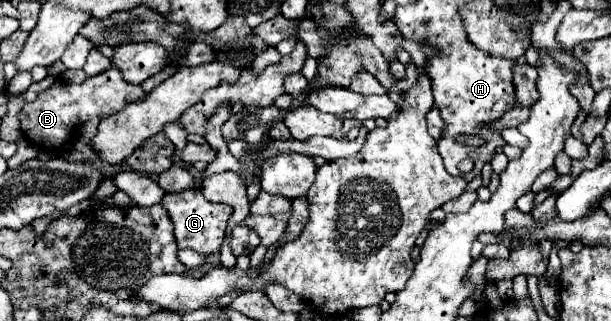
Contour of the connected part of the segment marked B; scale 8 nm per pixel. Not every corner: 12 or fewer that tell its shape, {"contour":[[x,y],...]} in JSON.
{"contour":[[110,67],[56,79],[18,113],[34,145],[60,147],[94,117],[148,93]]}

